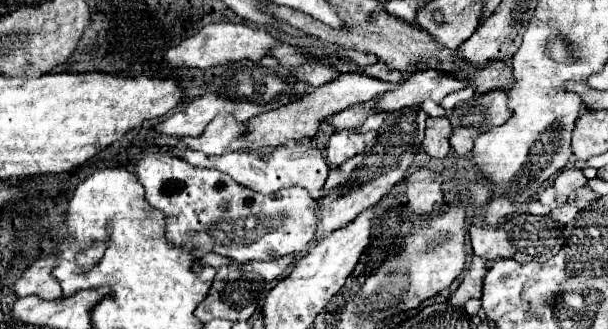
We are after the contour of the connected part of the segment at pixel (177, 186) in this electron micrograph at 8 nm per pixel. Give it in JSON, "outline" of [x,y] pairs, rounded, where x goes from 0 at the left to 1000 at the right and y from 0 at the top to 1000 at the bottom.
{"outline":[[[265,465],[238,471],[225,495],[222,532],[242,581],[242,611],[271,647],[275,726],[285,745],[317,733],[321,763],[354,763],[403,805],[410,793],[446,793],[479,769],[502,769],[518,733],[528,623],[495,568],[429,593],[387,556],[363,520],[314,508],[301,483]]]}

